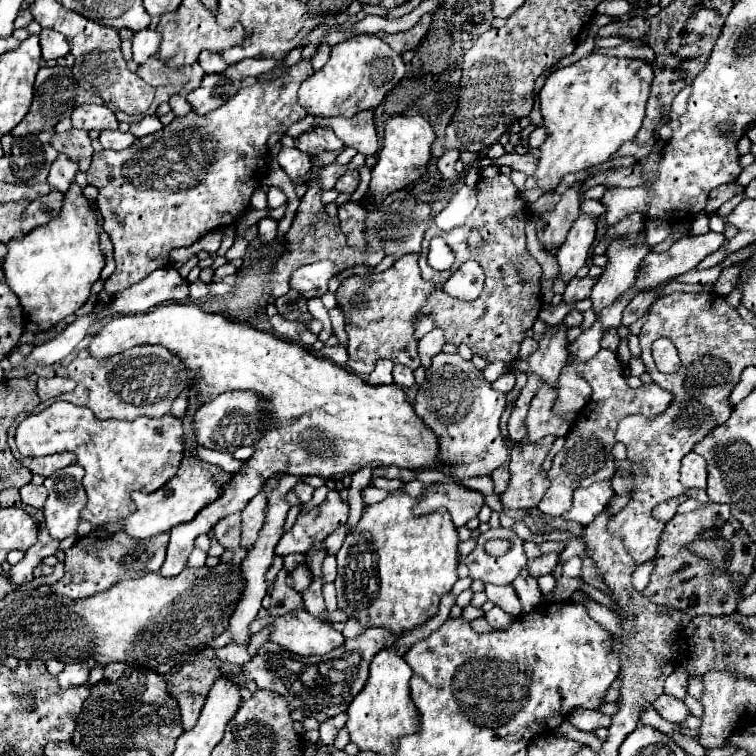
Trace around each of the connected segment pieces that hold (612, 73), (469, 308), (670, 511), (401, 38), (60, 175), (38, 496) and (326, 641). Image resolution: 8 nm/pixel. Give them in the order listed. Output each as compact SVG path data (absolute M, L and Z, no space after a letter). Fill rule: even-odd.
M591 53L551 73L539 91L543 125L549 135L541 145L541 159L535 171L537 187L553 191L563 175L605 163L625 141L633 141L645 117L651 81L653 65L649 61L601 53Z
M497 175L493 179L479 179L477 183L477 207L469 217L469 227L479 227L483 231L485 247L481 251L467 251L463 249L463 227L443 233L443 239L455 253L455 263L449 271L435 271L427 265L427 249L429 241L423 241L419 267L421 275L427 281L435 281L443 285L455 269L465 263L467 259L477 261L485 271L485 289L473 301L461 301L447 293L433 293L429 301L423 305L421 313L433 313L435 325L445 329L445 337L453 345L469 345L473 353L483 355L489 363L505 361L511 363L519 351L523 341L523 333L533 327L539 311L541 311L541 293L539 293L539 279L541 279L541 265L535 257L529 255L525 245L525 227L527 227L527 203L521 199L517 187L507 175Z
M683 493L681 497L673 497L673 499L669 499L669 501L663 501L663 503L655 505L655 509L653 509L653 517L657 517L657 519L663 521L663 523L667 523L667 521L675 515L677 505L679 505L681 501L685 501L685 499L687 499L687 495Z
M431 13L423 15L413 29L409 29L409 31L405 31L405 33L389 35L389 37L385 37L385 41L387 41L397 53L403 53L403 51L407 51L407 49L415 49L415 47L419 45L419 41L425 37L425 33L427 33L427 29L429 29L429 23L431 23Z
M59 155L57 161L53 161L53 165L51 165L51 169L49 169L47 183L49 183L53 189L65 193L65 191L75 183L77 171L79 171L77 163L73 163L71 159L67 159L65 155Z
M27 483L25 487L21 487L21 501L23 505L31 505L39 511L45 509L45 501L47 501L47 489L41 485L33 485L33 483Z
M295 609L273 621L271 641L297 655L327 655L341 647L345 637L305 609Z

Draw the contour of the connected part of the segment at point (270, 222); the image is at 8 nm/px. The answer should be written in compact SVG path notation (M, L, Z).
M265 217L257 223L257 227L259 227L259 239L263 241L263 245L275 241L275 237L277 237L277 221L275 219Z

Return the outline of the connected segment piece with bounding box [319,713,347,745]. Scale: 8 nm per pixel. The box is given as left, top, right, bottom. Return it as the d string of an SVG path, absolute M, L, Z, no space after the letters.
M341 713L341 715L331 717L329 721L321 723L321 727L319 727L319 735L321 735L323 745L333 745L335 737L337 737L339 729L345 725L345 721L347 721L347 715L345 715L345 713Z

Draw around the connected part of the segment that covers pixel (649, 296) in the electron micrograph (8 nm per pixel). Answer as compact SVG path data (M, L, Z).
M643 291L643 293L639 293L627 307L625 307L625 311L623 311L623 325L631 325L631 323L635 323L651 305L653 305L653 301L655 301L655 291Z

